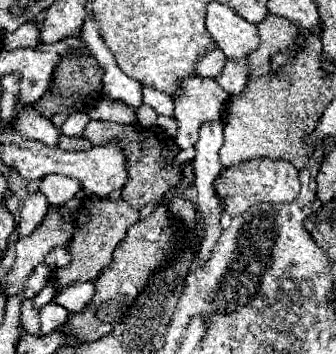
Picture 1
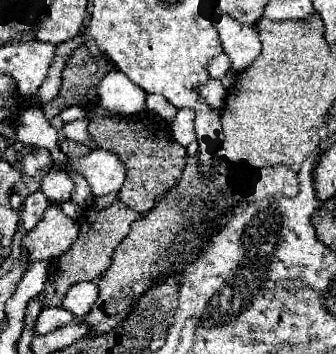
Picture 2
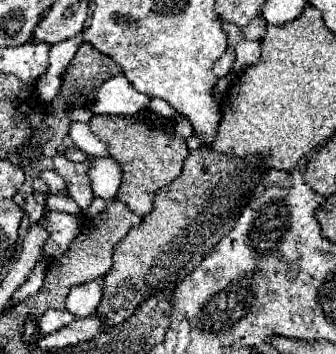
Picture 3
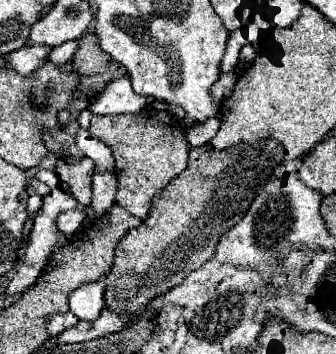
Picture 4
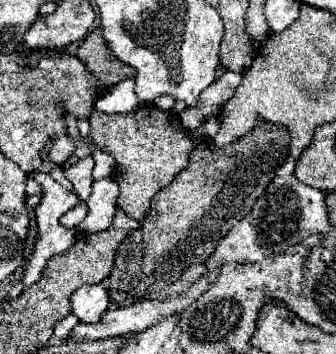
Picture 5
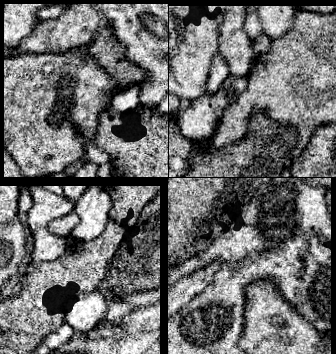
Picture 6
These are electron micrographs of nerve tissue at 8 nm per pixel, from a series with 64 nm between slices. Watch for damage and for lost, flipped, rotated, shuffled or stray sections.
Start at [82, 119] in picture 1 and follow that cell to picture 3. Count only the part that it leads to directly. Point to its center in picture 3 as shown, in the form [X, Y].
[80, 134]

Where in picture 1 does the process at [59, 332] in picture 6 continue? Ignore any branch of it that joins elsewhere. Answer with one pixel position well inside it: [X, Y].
[53, 317]

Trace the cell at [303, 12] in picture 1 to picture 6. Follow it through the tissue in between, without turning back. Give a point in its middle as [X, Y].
[276, 12]

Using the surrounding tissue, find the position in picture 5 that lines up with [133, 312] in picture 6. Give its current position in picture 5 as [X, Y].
[142, 304]

